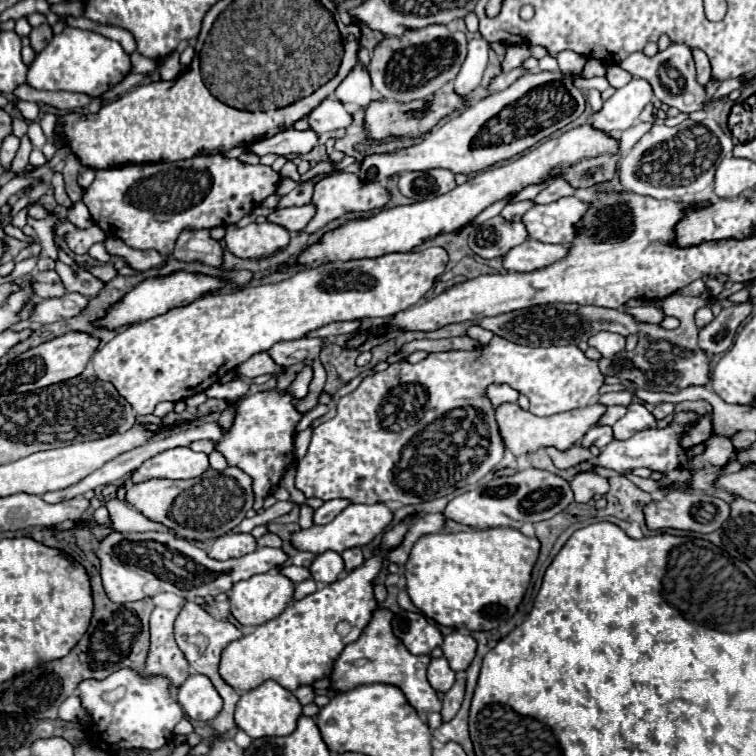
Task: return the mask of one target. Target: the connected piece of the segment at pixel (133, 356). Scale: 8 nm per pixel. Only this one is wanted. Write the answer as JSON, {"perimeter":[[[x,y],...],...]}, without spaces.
{"perimeter":[[[429,247],[423,251],[389,253],[375,259],[333,261],[299,271],[279,283],[253,285],[249,289],[235,289],[219,295],[209,295],[187,307],[171,309],[161,317],[141,321],[137,325],[127,327],[123,333],[117,333],[115,339],[111,339],[95,351],[93,369],[99,379],[111,381],[115,385],[119,395],[133,405],[135,413],[149,415],[161,401],[177,403],[181,399],[205,391],[223,375],[233,371],[237,365],[245,363],[251,355],[269,351],[279,341],[307,337],[307,333],[333,321],[389,317],[413,307],[433,287],[437,275],[445,271],[445,265],[447,251],[443,247]]]}

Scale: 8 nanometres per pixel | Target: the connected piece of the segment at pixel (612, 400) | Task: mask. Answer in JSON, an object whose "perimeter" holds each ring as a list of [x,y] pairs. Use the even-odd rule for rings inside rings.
{"perimeter":[[[629,383],[623,391],[615,391],[615,393],[605,393],[605,395],[601,395],[601,397],[599,397],[599,403],[607,405],[607,407],[609,407],[609,405],[629,405],[629,403],[633,401],[635,391],[637,391],[637,385]]]}

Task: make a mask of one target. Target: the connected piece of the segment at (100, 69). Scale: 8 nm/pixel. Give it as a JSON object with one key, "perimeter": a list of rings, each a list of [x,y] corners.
{"perimeter":[[[65,27],[35,57],[27,73],[27,83],[43,91],[75,91],[85,93],[89,97],[101,97],[111,83],[123,81],[123,77],[129,71],[131,71],[129,55],[121,49],[117,41],[97,35],[93,31]]]}

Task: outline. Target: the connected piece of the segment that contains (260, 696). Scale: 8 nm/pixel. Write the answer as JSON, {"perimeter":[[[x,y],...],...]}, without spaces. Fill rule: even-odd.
{"perimeter":[[[265,681],[257,689],[245,691],[241,695],[241,699],[237,701],[237,709],[235,709],[235,723],[247,735],[259,739],[259,737],[275,737],[275,735],[293,733],[299,715],[301,715],[301,703],[297,701],[297,697],[285,687],[281,687],[279,683]]]}

